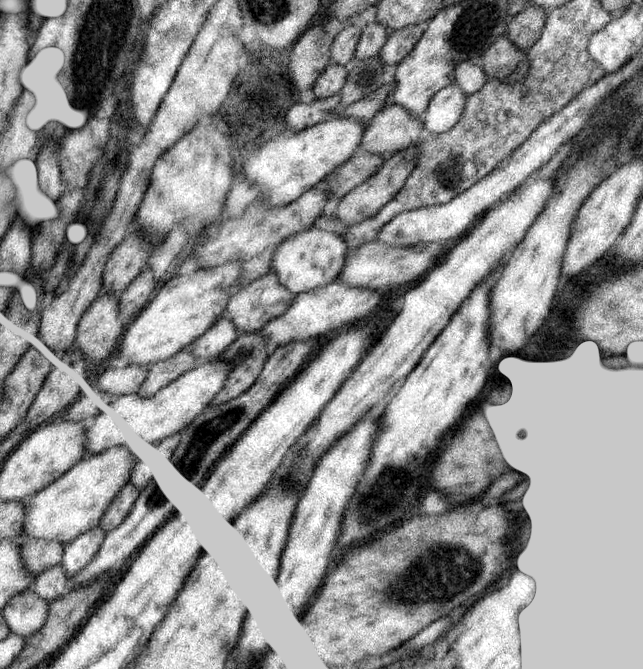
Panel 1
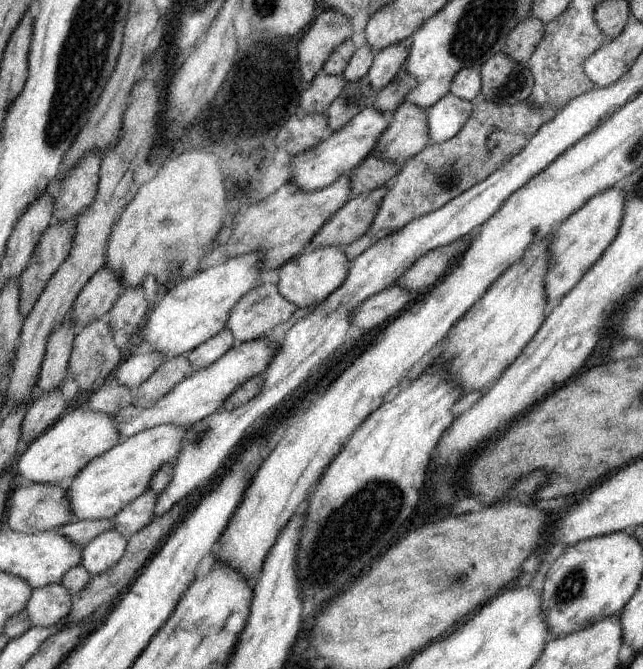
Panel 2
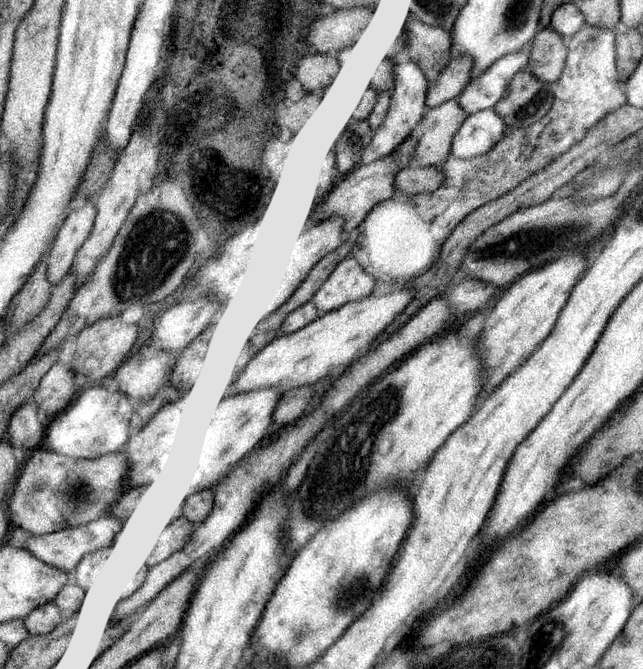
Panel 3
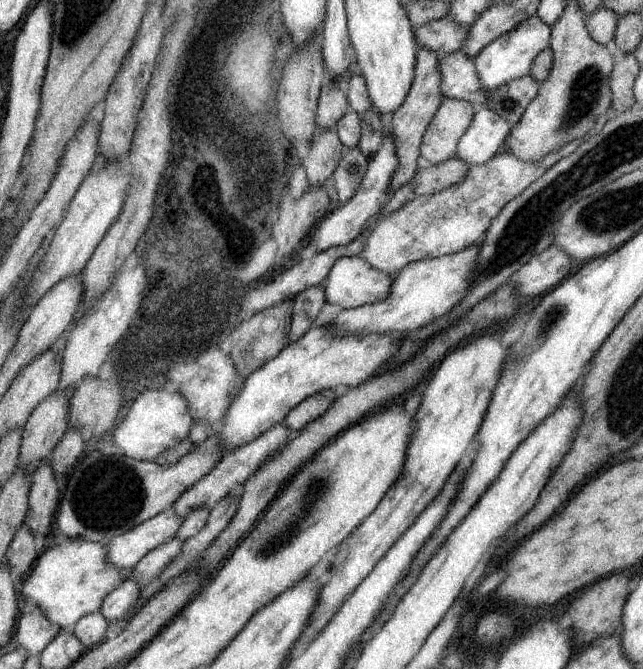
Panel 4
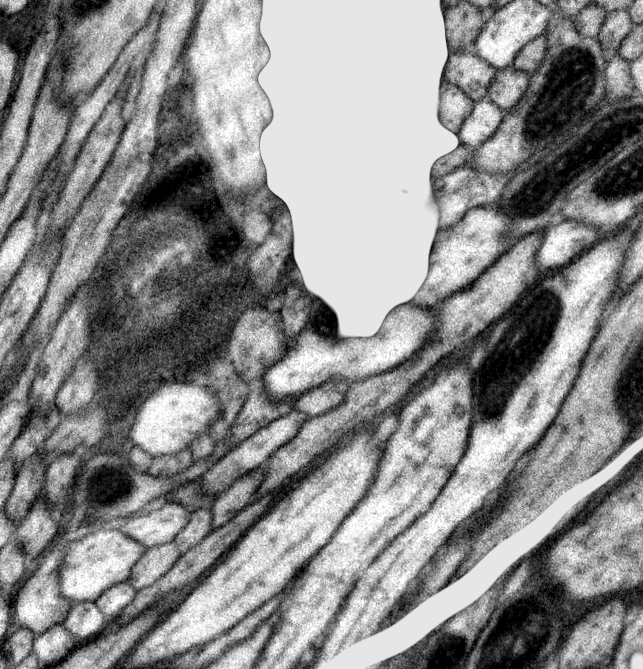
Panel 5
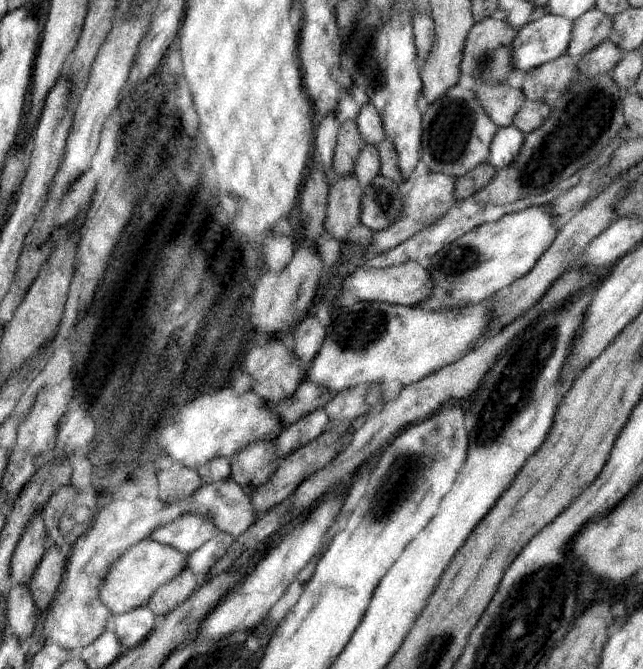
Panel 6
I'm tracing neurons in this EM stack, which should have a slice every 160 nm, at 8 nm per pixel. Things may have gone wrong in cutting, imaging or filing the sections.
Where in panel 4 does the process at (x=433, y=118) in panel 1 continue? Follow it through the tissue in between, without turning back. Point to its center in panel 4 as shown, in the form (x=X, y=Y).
(x=489, y=132)

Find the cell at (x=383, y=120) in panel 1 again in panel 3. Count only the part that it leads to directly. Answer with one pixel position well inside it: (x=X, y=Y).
(x=439, y=128)

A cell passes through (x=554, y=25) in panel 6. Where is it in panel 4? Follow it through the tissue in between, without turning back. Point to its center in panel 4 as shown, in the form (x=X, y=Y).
(x=511, y=56)

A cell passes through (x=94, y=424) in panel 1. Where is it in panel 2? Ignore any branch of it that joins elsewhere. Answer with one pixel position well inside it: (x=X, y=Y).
(x=204, y=393)

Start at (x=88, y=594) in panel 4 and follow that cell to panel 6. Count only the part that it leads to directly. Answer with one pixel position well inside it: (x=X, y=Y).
(x=132, y=583)

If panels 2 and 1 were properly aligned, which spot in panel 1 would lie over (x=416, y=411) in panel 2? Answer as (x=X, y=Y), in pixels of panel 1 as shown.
(x=427, y=400)

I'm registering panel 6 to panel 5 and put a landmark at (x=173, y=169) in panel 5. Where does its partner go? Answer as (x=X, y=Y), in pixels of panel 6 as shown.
(x=180, y=179)

